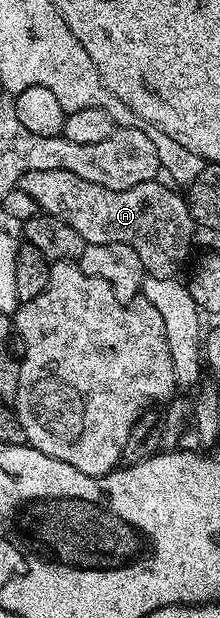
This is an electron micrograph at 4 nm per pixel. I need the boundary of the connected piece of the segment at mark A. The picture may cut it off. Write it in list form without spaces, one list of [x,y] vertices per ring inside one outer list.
[[[38,169],[34,173],[23,175],[18,185],[22,193],[28,193],[30,197],[34,197],[37,208],[43,214],[53,215],[66,221],[70,229],[78,229],[85,243],[130,245],[130,249],[138,253],[145,275],[174,279],[181,274],[179,271],[183,269],[184,262],[192,251],[192,234],[197,234],[198,228],[192,219],[187,198],[181,192],[179,195],[178,192],[171,191],[166,184],[160,182],[153,181],[134,185],[134,189],[115,191],[106,189],[106,185],[94,185],[94,181],[82,181],[82,177],[74,177],[74,173],[66,173],[62,169]]]

